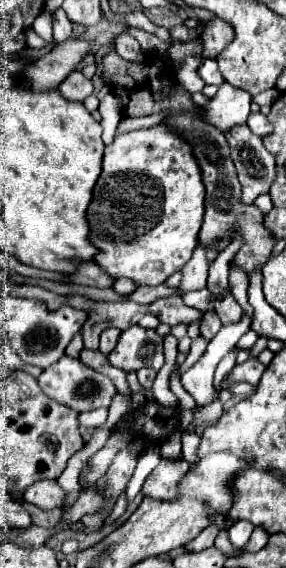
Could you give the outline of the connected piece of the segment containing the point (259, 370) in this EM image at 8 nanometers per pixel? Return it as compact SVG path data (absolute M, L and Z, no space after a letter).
M250 358L244 364L238 364L236 368L232 368L228 378L222 382L222 388L226 388L226 384L230 384L230 382L248 382L248 384L256 386L260 382L264 370L266 370L266 366L262 362L258 362L256 358Z

